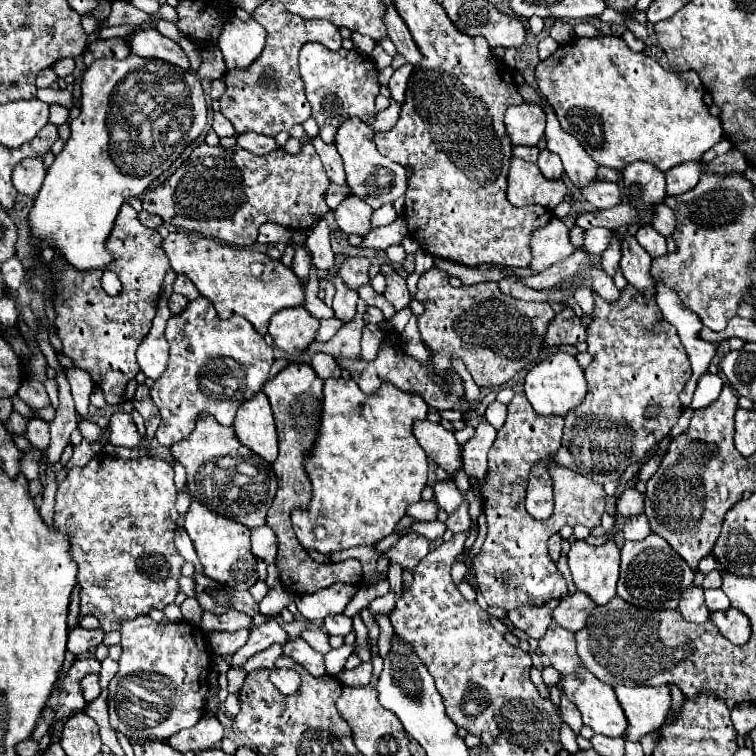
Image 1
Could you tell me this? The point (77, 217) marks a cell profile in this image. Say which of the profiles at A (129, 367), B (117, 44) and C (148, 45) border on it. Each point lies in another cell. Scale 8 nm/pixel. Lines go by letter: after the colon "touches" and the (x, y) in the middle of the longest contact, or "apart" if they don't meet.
A: touches (104, 245)
B: touches (108, 57)
C: touches (160, 59)

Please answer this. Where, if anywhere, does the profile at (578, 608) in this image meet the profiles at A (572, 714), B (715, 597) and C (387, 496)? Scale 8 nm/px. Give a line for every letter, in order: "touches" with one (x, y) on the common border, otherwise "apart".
A: apart
B: apart
C: apart

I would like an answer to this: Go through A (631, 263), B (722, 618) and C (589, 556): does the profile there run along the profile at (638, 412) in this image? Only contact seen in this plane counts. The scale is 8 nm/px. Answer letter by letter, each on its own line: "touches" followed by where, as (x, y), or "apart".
A: touches (640, 291)
B: apart
C: apart

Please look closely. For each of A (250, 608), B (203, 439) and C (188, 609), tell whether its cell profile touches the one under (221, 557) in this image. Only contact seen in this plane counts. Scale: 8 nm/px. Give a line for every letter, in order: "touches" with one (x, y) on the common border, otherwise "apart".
A: touches (224, 584)
B: touches (221, 515)
C: apart

